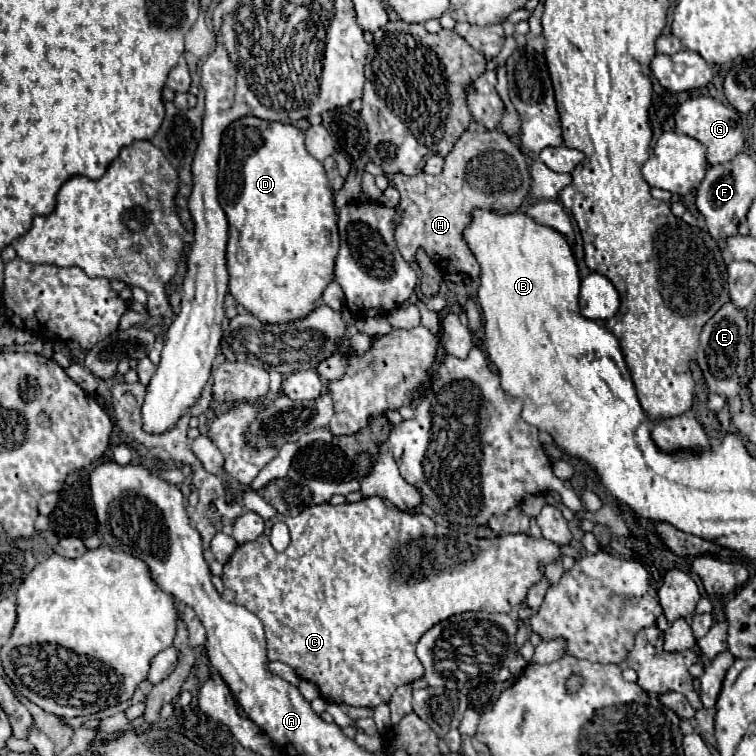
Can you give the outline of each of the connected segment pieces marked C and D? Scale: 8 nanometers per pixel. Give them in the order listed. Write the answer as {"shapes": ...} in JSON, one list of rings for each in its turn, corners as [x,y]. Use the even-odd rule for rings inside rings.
{"shapes":[[[[372,496],[372,498],[362,498],[356,504],[340,504],[340,506],[332,506],[332,504],[318,504],[312,506],[310,510],[302,510],[302,514],[298,516],[284,516],[278,514],[274,518],[270,518],[266,522],[266,530],[260,538],[256,538],[254,542],[246,542],[240,544],[236,548],[236,552],[230,556],[230,560],[224,564],[224,574],[222,574],[222,582],[224,582],[224,594],[222,598],[226,602],[234,602],[238,606],[244,606],[246,610],[250,610],[252,614],[256,614],[266,630],[266,640],[268,640],[268,660],[278,660],[278,662],[286,662],[288,666],[294,668],[294,672],[304,680],[312,682],[320,696],[326,702],[336,702],[336,704],[350,704],[350,706],[368,706],[368,708],[376,708],[380,704],[386,704],[392,696],[392,692],[402,686],[402,684],[410,684],[414,680],[418,680],[420,676],[424,676],[422,664],[418,662],[416,656],[416,644],[420,640],[420,636],[430,630],[432,626],[436,626],[438,622],[454,616],[454,614],[462,614],[462,612],[470,612],[470,610],[484,610],[484,612],[512,612],[512,608],[520,606],[526,600],[526,592],[530,590],[532,584],[536,584],[540,580],[540,570],[538,564],[550,564],[552,560],[556,560],[560,556],[560,546],[548,542],[546,538],[534,540],[528,534],[504,534],[504,536],[496,536],[496,538],[478,538],[472,534],[464,534],[462,530],[456,528],[448,528],[448,526],[440,526],[434,524],[434,520],[430,520],[426,514],[410,514],[410,512],[400,512],[396,510],[392,504],[388,504],[386,500]],[[276,522],[284,522],[290,530],[290,546],[284,552],[276,552],[270,544],[270,528]]],[[[254,116],[234,120],[222,136],[218,192],[220,206],[230,226],[226,264],[230,294],[236,298],[238,306],[268,324],[282,324],[310,314],[324,288],[334,280],[338,226],[334,192],[328,186],[322,162],[306,150],[304,132],[294,124],[270,122]]]]}

